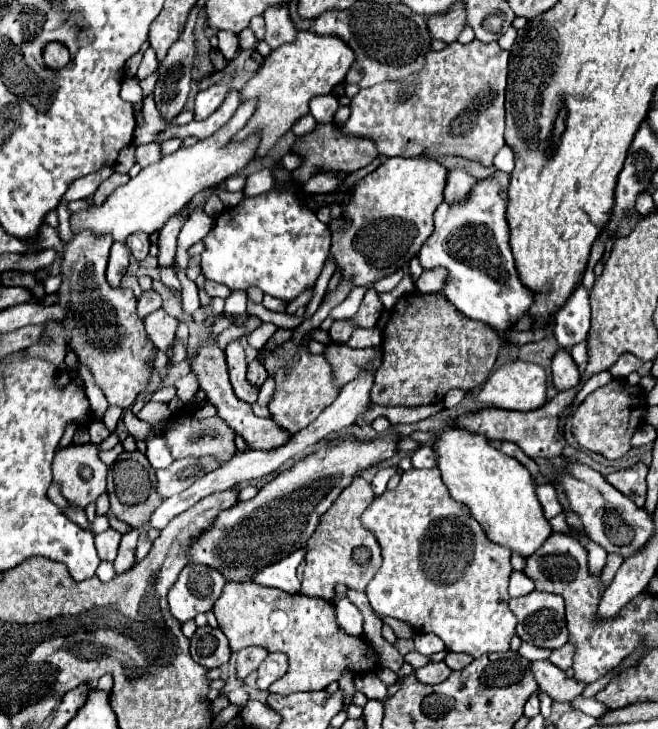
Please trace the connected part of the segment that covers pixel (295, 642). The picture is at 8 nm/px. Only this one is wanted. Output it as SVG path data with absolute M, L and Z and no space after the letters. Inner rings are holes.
M226 583L220 599L214 603L214 615L232 651L260 645L268 647L268 651L288 655L288 673L268 687L270 693L292 695L298 691L320 691L332 681L338 681L344 669L352 673L380 669L372 647L360 637L346 635L336 625L334 605L324 599L290 595L282 589L270 589L258 583Z

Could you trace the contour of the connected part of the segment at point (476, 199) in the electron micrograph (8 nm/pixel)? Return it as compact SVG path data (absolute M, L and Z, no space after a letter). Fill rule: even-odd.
M486 179L486 181L476 183L474 191L470 193L470 197L466 201L462 201L462 203L444 201L438 207L438 211L434 213L434 233L426 239L426 243L422 245L422 249L418 253L418 259L424 269L432 269L432 267L448 269L450 275L448 275L448 281L446 281L442 293L458 307L458 311L470 319L488 323L494 329L494 333L498 333L500 337L508 329L512 329L522 315L528 313L528 309L532 307L534 297L536 297L536 293L520 281L508 241L510 241L510 227L506 221L506 201L498 193L496 179Z

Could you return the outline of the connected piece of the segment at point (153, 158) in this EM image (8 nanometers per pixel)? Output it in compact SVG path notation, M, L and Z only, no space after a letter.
M148 143L148 145L138 145L136 147L136 161L140 167L148 167L150 163L156 163L160 159L160 145Z

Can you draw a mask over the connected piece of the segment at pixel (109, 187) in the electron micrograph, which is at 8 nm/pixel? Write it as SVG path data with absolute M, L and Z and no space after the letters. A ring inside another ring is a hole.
M112 173L98 189L96 189L96 193L94 193L94 203L102 203L116 187L120 187L120 185L124 185L124 183L128 183L128 175L122 175L122 173Z

